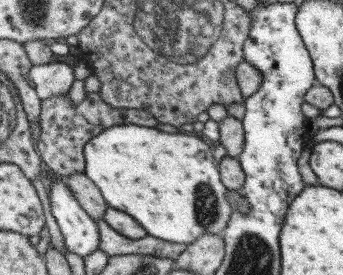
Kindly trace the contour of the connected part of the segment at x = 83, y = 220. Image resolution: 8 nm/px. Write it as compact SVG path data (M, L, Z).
M53 179L49 188L51 214L59 227L65 249L82 258L93 253L99 245L95 221L81 209L63 179Z

